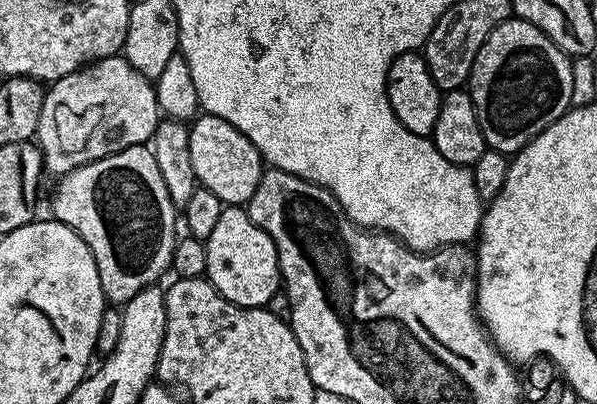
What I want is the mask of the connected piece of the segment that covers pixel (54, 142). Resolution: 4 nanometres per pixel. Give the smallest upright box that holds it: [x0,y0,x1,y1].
[36,55,159,179]

